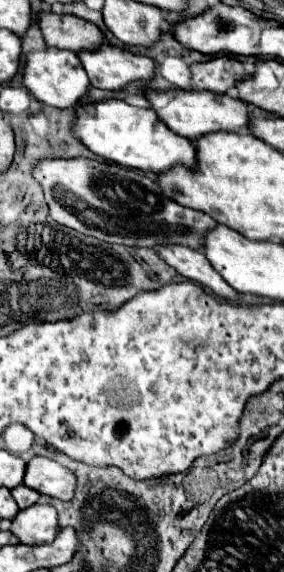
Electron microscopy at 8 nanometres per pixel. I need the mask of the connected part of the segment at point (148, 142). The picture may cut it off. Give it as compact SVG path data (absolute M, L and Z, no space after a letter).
M123 100L77 106L75 134L91 152L125 168L155 174L163 174L177 164L183 164L189 170L197 168L197 152L191 140L185 140L185 136L177 136L173 130L169 130L169 126L165 126L165 122L161 122L151 108L137 108Z

